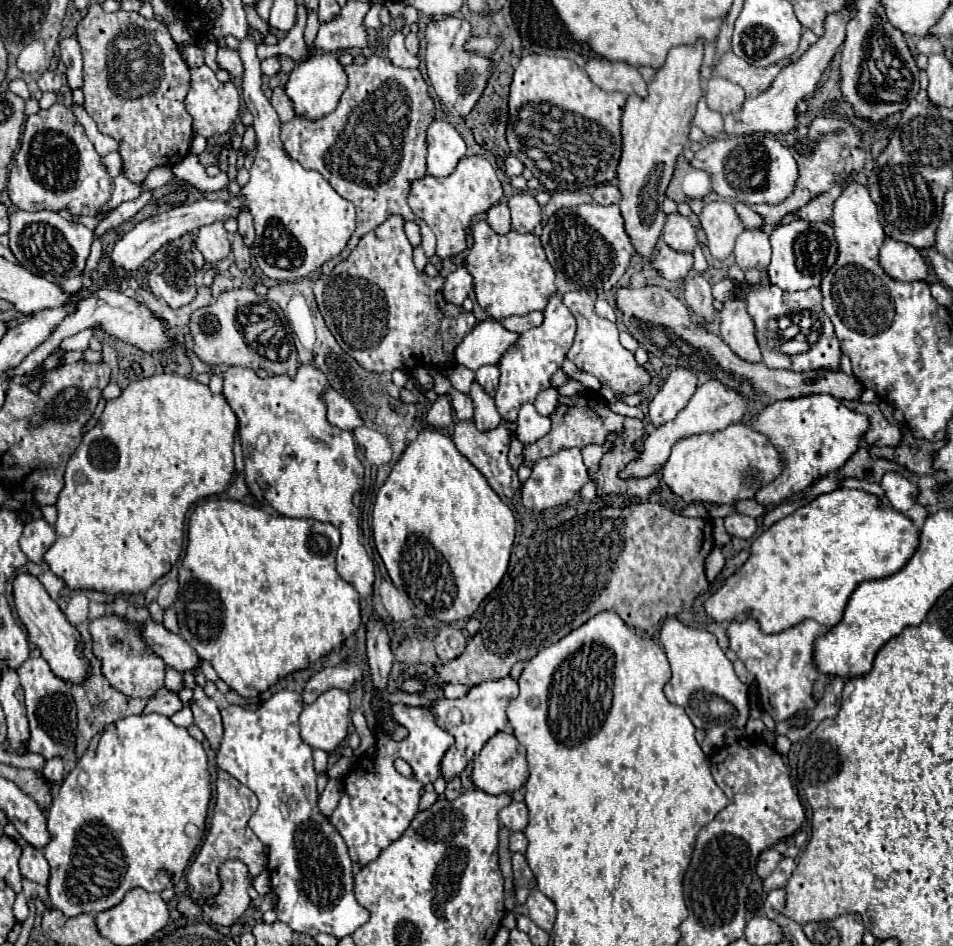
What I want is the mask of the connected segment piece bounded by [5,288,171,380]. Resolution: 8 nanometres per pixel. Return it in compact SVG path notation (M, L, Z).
M101 288L97 290L95 294L89 294L89 292L81 292L83 298L79 300L77 304L77 312L69 318L65 318L65 322L61 322L61 326L57 326L57 330L49 336L47 342L43 342L41 346L37 346L37 350L33 350L33 354L29 354L19 366L15 368L7 368L5 374L7 374L7 380L15 378L15 376L23 376L23 374L29 374L37 364L41 364L65 338L85 330L85 328L91 328L91 326L101 326L107 334L113 334L133 346L139 346L141 350L145 352L153 352L153 350L167 350L171 346L169 338L165 336L165 324L161 320L157 320L155 316L151 316L151 312L145 308L145 306L139 306L137 302L133 302L129 296L125 296L123 292L117 292L117 290L109 290L109 288Z

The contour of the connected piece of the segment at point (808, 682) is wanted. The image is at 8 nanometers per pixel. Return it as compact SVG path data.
M749 616L743 622L739 620L729 622L727 626L729 648L737 654L739 660L743 660L745 668L755 676L761 706L773 720L785 720L799 710L815 706L811 688L819 672L813 666L813 642L817 636L825 632L827 628L815 620L803 620L779 634L763 634L753 616Z

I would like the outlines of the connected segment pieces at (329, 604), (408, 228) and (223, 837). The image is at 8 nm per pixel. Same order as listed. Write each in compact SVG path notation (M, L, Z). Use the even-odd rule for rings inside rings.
M207 500L203 504L199 504L191 518L189 518L189 536L187 536L187 548L185 548L185 558L181 562L179 568L179 596L175 602L175 610L177 610L177 618L179 618L179 628L181 628L181 636L185 642L189 642L199 658L207 660L217 676L235 692L239 692L245 698L255 698L261 692L265 692L271 684L275 684L279 678L307 668L309 664L313 664L315 660L319 660L321 656L329 654L335 646L341 644L341 640L349 638L361 622L361 614L359 614L359 594L355 590L353 584L345 582L337 570L335 570L335 554L339 548L339 530L333 524L325 524L325 522L317 522L317 520L307 520L307 518L285 518L279 514L273 514L269 510L251 506L251 504L243 504L237 500Z
M407 222L405 224L405 234L407 234L407 240L411 242L413 248L421 244L421 232L419 232L419 226L415 222Z
M217 770L217 802L213 808L213 816L211 816L211 824L209 824L209 832L207 838L195 858L195 862L191 864L189 872L187 872L187 882L191 888L191 896L193 900L197 898L205 898L215 894L221 884L219 884L219 876L217 876L217 868L221 866L221 862L229 860L229 858L237 858L243 860L249 868L249 872L253 872L255 876L261 874L263 870L267 870L267 852L265 846L259 842L259 838L247 828L249 818L253 816L253 812L257 810L257 798L255 794L243 786L241 782L237 782L231 774Z

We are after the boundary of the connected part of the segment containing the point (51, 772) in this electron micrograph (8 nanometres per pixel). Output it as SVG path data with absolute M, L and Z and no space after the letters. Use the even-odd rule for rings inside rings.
M55 756L55 758L47 760L47 764L45 764L45 768L43 768L43 774L45 774L45 778L47 778L47 780L53 780L55 784L59 784L59 782L63 780L63 776L65 776L63 760L61 760L59 756Z

